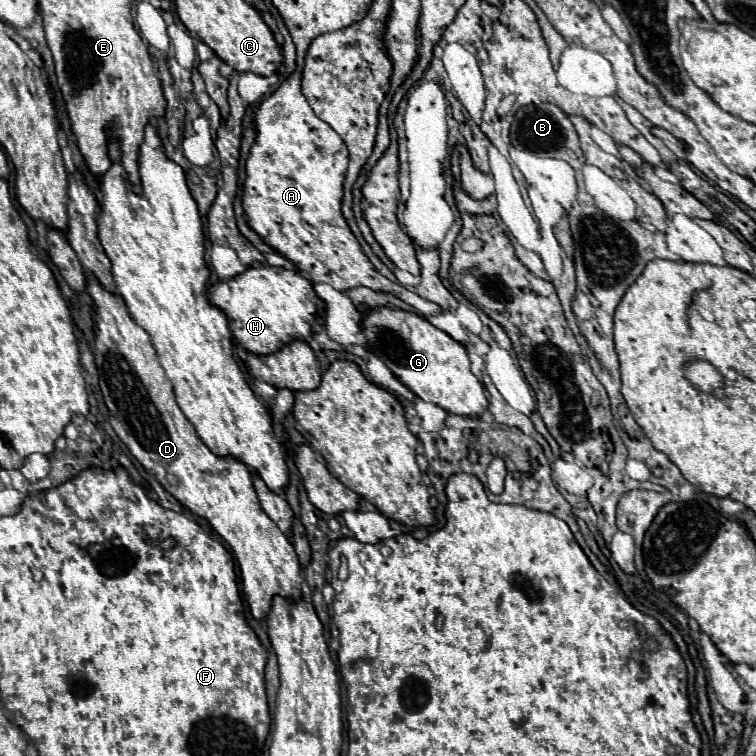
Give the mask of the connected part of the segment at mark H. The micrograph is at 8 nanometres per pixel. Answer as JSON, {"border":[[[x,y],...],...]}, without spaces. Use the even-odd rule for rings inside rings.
{"border":[[[268,264],[246,268],[242,274],[230,280],[222,280],[210,286],[208,300],[226,314],[234,338],[248,352],[260,356],[272,354],[294,340],[306,340],[312,334],[312,322],[318,314],[318,302],[322,302],[322,298],[314,292],[312,282],[300,272],[274,268]]]}

